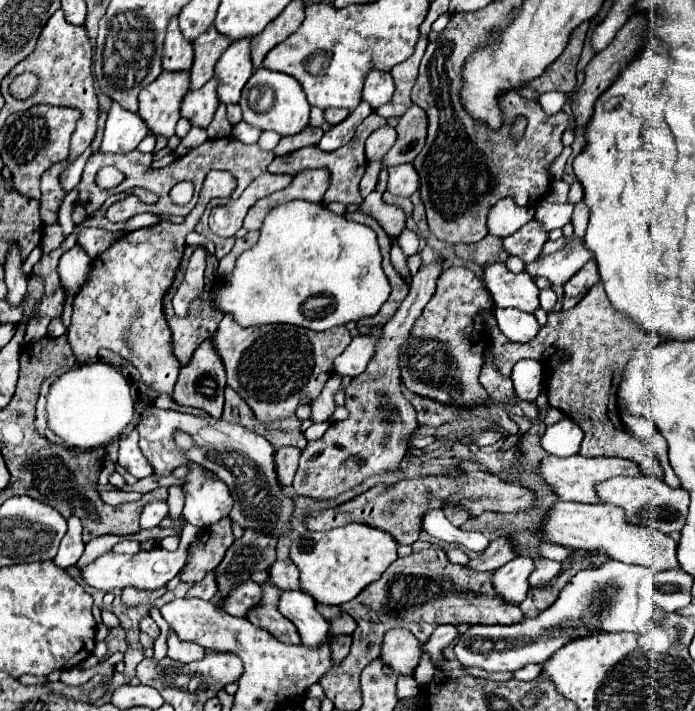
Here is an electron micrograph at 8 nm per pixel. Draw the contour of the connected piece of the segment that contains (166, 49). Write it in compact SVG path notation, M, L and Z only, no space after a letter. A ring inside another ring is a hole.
M177 17L169 21L163 43L163 71L189 71L193 63L193 45L181 35Z

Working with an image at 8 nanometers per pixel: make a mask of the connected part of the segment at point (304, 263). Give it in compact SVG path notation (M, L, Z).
M289 201L269 211L259 229L259 241L241 253L225 287L215 293L213 305L225 315L233 315L241 327L289 323L313 331L327 331L335 325L377 315L379 307L389 299L389 293L391 285L381 269L375 231L355 221L347 221L341 215L333 215L319 203Z

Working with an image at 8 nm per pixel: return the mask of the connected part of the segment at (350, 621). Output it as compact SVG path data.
M317 605L317 609L329 621L331 635L341 635L341 633L353 635L357 623L355 623L355 619L351 615L343 613L339 607L333 607L333 605Z

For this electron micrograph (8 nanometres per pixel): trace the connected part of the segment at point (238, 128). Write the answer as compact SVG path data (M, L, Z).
M241 121L232 128L232 136L245 144L256 143L261 132L261 130L247 124L245 121Z

